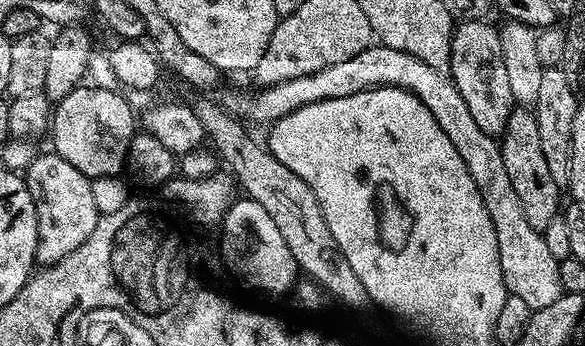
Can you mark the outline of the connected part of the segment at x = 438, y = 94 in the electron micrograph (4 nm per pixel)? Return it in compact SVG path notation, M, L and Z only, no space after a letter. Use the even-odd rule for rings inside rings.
M370 45L362 49L362 53L354 53L354 57L346 57L346 61L338 61L338 65L319 70L318 73L296 77L294 81L282 81L273 87L261 87L257 96L240 95L236 99L236 107L244 111L243 118L249 124L268 125L306 105L327 99L363 95L365 91L374 91L377 87L397 87L410 95L416 95L418 101L426 105L440 131L446 133L450 145L458 149L458 157L462 157L474 185L478 185L482 205L486 205L486 213L490 213L492 228L498 237L498 257L502 265L505 292L514 297L522 297L531 311L554 305L554 301L558 301L565 290L564 283L560 280L561 260L550 253L543 234L534 230L526 221L518 193L514 193L514 185L510 185L510 177L506 174L499 142L478 129L474 117L470 117L470 109L466 109L466 101L462 101L462 93L458 93L456 84L443 70L402 53L402 49Z

